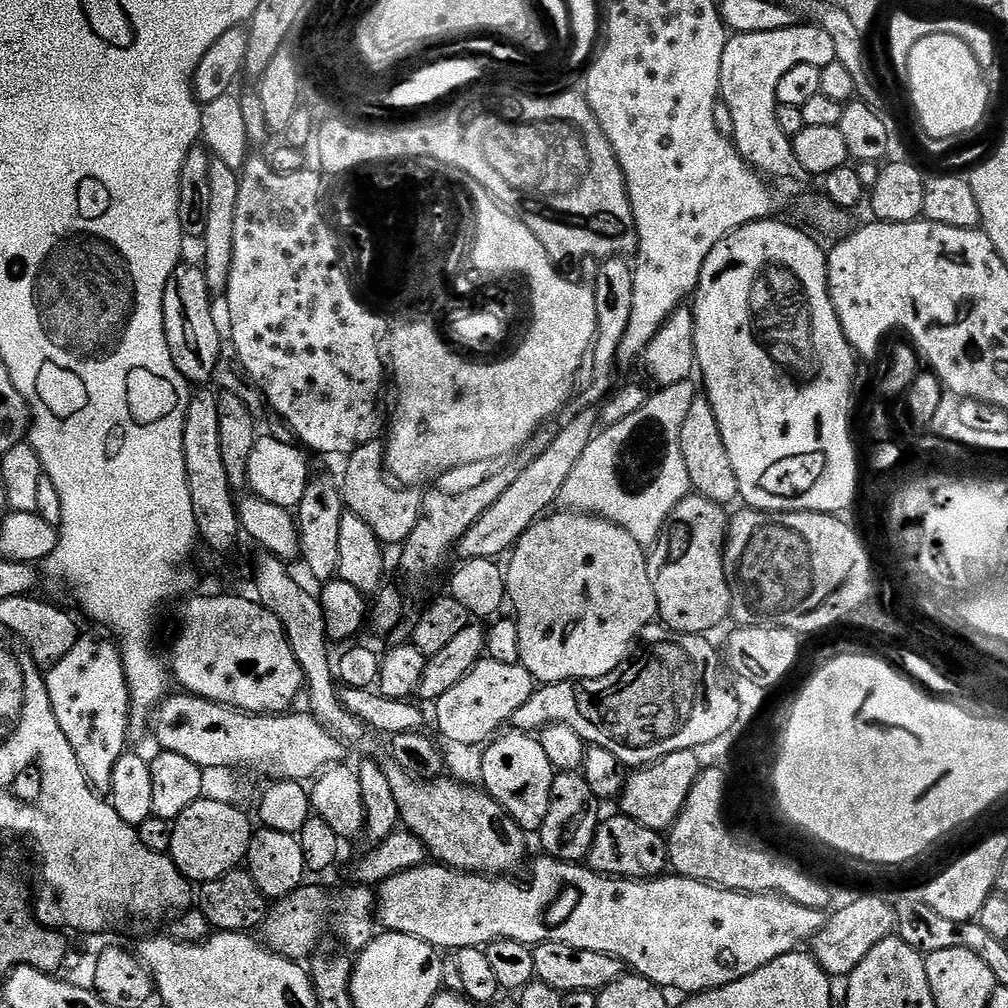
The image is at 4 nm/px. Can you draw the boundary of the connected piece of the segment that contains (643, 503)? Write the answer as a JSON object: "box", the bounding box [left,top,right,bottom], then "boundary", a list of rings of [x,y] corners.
{"box":[559,382,698,546],"boundary":[[[692,382],[682,384],[670,384],[661,387],[659,390],[653,391],[648,397],[648,401],[642,406],[642,410],[637,410],[635,414],[630,414],[630,418],[626,418],[623,422],[607,425],[599,434],[593,435],[592,441],[586,446],[586,450],[582,454],[582,458],[578,458],[578,466],[574,466],[574,470],[570,470],[570,478],[566,478],[566,486],[562,486],[560,491],[559,503],[565,504],[565,509],[571,510],[576,514],[591,514],[599,516],[602,520],[608,520],[612,524],[618,525],[626,530],[626,534],[630,534],[630,538],[634,538],[640,544],[645,546],[651,545],[653,541],[659,537],[664,530],[664,524],[668,521],[668,516],[674,510],[674,506],[678,506],[678,502],[686,495],[689,495],[690,485],[688,475],[686,474],[686,458],[682,458],[682,446],[680,445],[680,427],[686,418],[686,410],[690,410],[692,401],[697,399],[698,388],[692,385]]]}

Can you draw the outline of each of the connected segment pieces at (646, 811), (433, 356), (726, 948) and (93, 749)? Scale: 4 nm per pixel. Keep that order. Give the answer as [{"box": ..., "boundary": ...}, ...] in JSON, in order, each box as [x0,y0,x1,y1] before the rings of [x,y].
[{"box":[618,750,702,833],"boundary":[[[682,750],[674,754],[666,754],[660,760],[654,760],[651,764],[629,771],[632,773],[629,776],[627,773],[618,797],[619,811],[634,822],[663,833],[676,819],[693,781],[696,780],[697,772],[701,771],[702,764],[696,761],[696,756],[697,753],[693,750]]]},{"box":[383,179,596,486],"boundary":[[[469,179],[467,181],[467,195],[476,199],[476,208],[480,208],[480,232],[476,239],[476,264],[480,264],[480,268],[517,268],[526,274],[526,278],[531,278],[532,288],[534,290],[534,312],[530,316],[532,325],[528,328],[528,333],[524,336],[524,341],[517,346],[516,352],[509,354],[505,360],[496,360],[493,364],[467,364],[459,351],[452,348],[445,350],[444,343],[440,344],[440,340],[436,340],[434,330],[428,328],[404,328],[404,332],[396,332],[396,409],[392,412],[392,425],[387,425],[386,436],[388,432],[388,441],[383,441],[384,448],[384,467],[388,469],[389,476],[393,480],[405,486],[421,486],[427,482],[431,476],[436,476],[439,472],[448,472],[451,468],[460,468],[463,464],[476,464],[479,460],[496,460],[507,458],[513,452],[517,452],[537,430],[543,429],[544,424],[551,418],[555,412],[561,413],[565,404],[571,401],[574,395],[574,389],[578,384],[580,375],[580,367],[584,361],[584,355],[590,350],[592,339],[596,336],[596,311],[594,310],[594,290],[587,283],[575,284],[572,280],[560,276],[560,272],[555,268],[553,257],[542,246],[542,242],[538,242],[538,238],[530,229],[521,222],[520,217],[513,214],[509,209],[496,203],[489,192],[482,187],[476,180]]]},{"box":[374,854,826,994],"boundary":[[[540,854],[540,857],[532,864],[532,877],[525,884],[519,884],[504,874],[481,874],[479,872],[459,872],[456,868],[448,868],[439,862],[425,862],[419,868],[411,868],[402,874],[394,874],[381,882],[374,892],[374,911],[377,921],[387,931],[398,934],[410,934],[414,938],[422,938],[422,942],[432,944],[437,950],[455,950],[457,948],[479,948],[492,944],[495,940],[513,940],[522,942],[529,946],[535,946],[542,942],[562,942],[566,946],[574,946],[578,950],[594,950],[598,954],[613,956],[619,960],[621,965],[628,964],[635,975],[654,982],[665,990],[677,988],[683,994],[695,994],[698,992],[709,992],[715,988],[726,986],[730,982],[738,982],[746,978],[746,974],[754,974],[762,966],[774,962],[787,952],[797,951],[801,946],[807,945],[818,930],[822,928],[826,919],[825,909],[811,908],[810,906],[798,906],[798,902],[788,900],[785,896],[777,896],[766,892],[735,892],[719,888],[713,884],[703,884],[697,880],[691,880],[685,876],[675,874],[661,874],[650,880],[633,880],[621,878],[592,871],[591,868],[580,862],[570,860],[558,860],[554,856]]]},{"box":[46,635,132,794],"boundary":[[[81,635],[76,645],[46,672],[54,718],[58,718],[58,726],[62,726],[66,742],[70,742],[82,774],[86,774],[92,789],[101,794],[110,790],[114,766],[129,747],[128,720],[132,713],[120,649],[108,640],[91,640]]]}]

